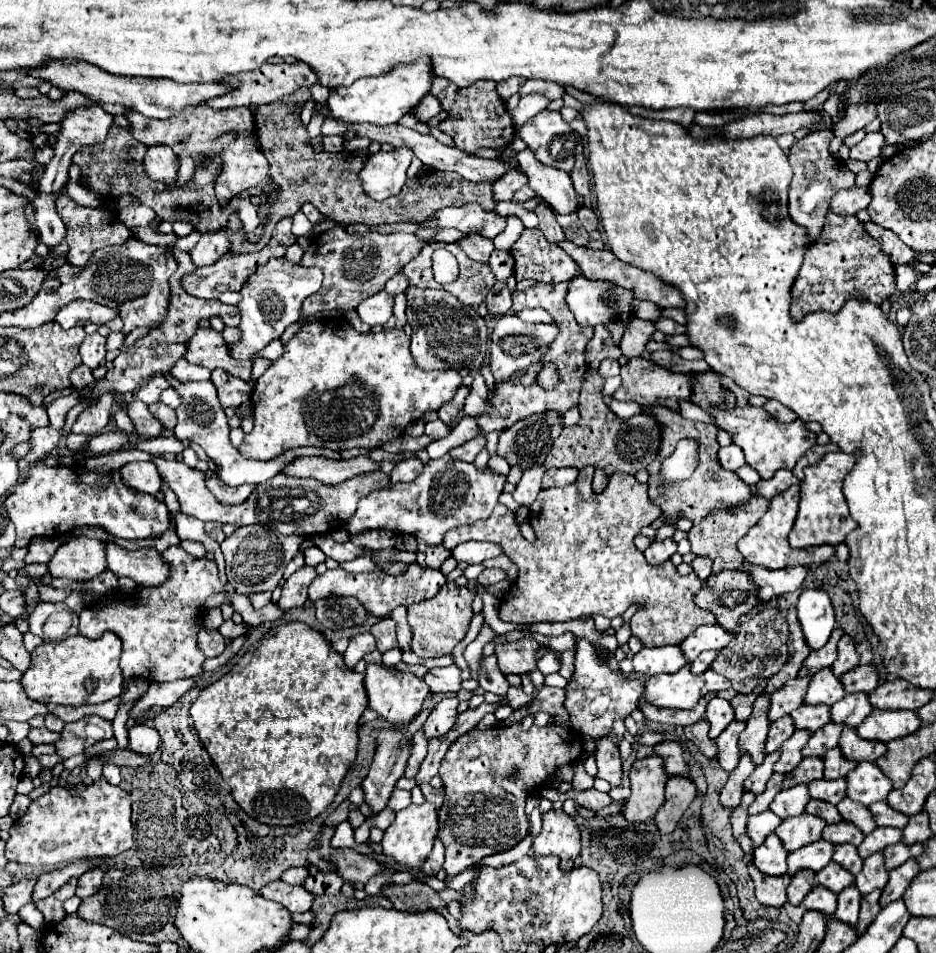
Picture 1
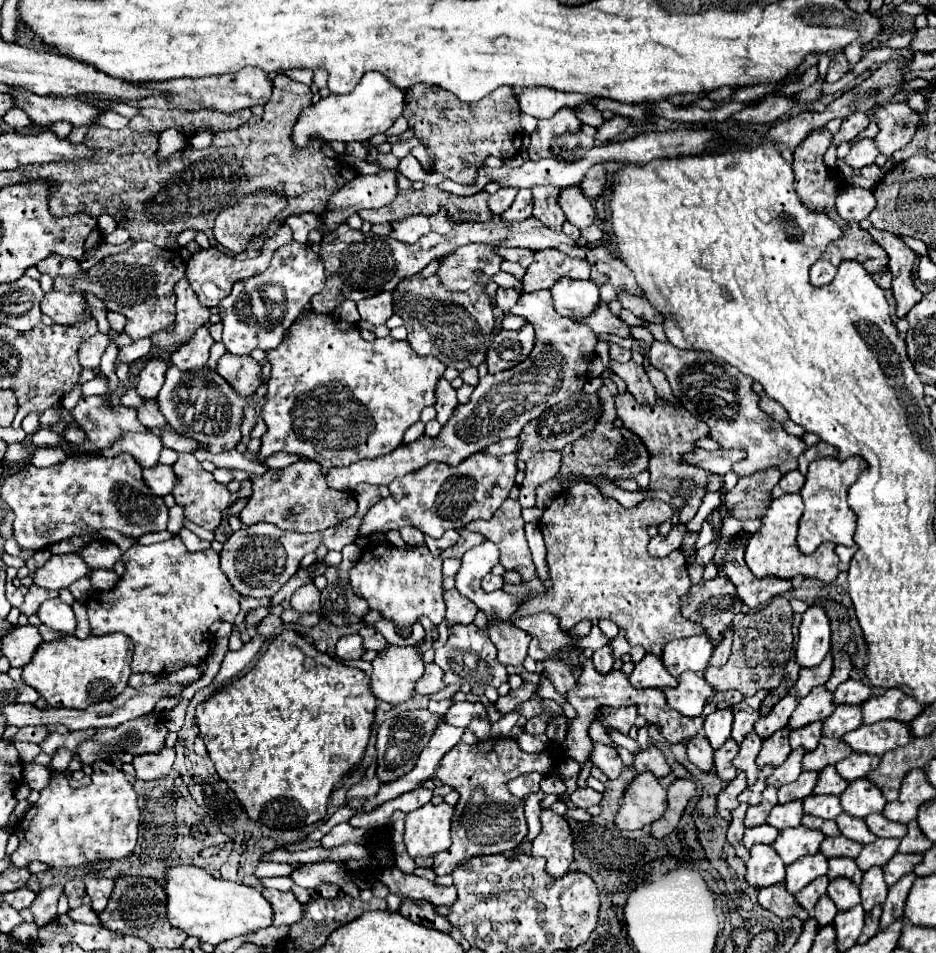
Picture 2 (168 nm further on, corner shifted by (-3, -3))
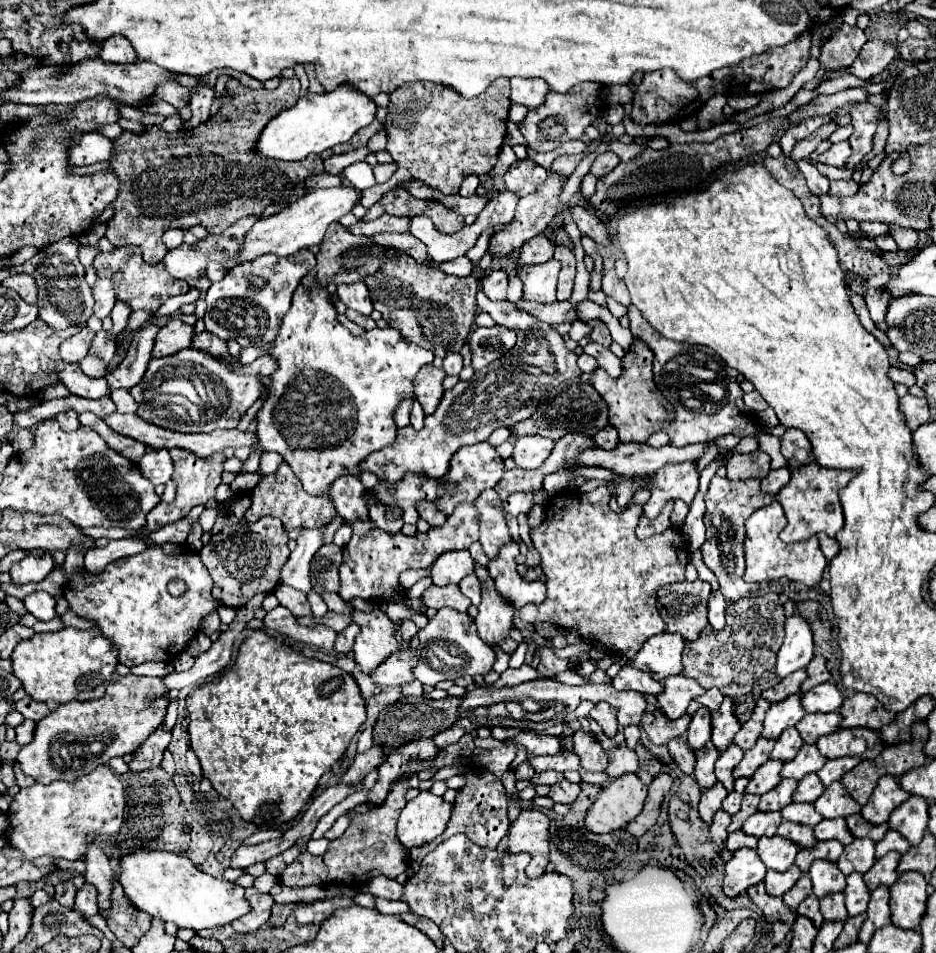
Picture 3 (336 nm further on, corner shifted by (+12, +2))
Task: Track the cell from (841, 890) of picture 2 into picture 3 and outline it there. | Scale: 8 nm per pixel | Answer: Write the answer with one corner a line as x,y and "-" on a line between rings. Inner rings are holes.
844,893
824,897
820,901
820,911
826,921
842,921
844,923
848,919
848,913
844,907

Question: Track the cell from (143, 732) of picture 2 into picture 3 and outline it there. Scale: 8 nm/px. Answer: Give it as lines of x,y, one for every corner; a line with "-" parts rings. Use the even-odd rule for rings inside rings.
114,673
102,699
68,701
40,719
32,741
20,749
16,761
26,775
42,785
56,779
74,781
80,775
88,775
98,765
108,763
112,757
134,753
162,723
168,703
170,697
164,677
136,677
132,673
122,677

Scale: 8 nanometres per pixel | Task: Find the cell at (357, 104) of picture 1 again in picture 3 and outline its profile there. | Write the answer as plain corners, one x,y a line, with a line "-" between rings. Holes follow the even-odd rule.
338,87
336,91
324,95
308,93
306,97
298,99
296,107
282,111
264,127
254,145
254,151
264,159
280,161
302,161
310,153
320,155
338,143
350,141
358,129
368,127
376,117
376,109
378,107
370,97
360,95
352,87

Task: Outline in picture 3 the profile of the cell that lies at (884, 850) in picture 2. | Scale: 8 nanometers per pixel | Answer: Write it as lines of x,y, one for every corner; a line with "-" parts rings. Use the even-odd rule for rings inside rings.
854,839
848,847
844,847
844,853
840,855
840,859
836,861
838,869
844,875
850,873
866,873
872,865
874,865
874,845
872,839

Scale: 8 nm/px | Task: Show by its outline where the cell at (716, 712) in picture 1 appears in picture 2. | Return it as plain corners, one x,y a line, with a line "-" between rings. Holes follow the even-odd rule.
715,710
707,720
705,720
705,736
709,738
713,748
719,748
731,734
731,724
733,724
733,712
731,710

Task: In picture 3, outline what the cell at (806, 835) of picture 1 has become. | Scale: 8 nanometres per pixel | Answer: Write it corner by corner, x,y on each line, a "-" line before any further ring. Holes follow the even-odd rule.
774,835
772,839
760,839
756,851
768,869
782,873
788,871
790,865
794,863
798,847
792,841

